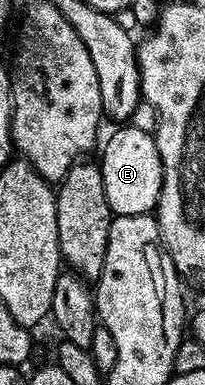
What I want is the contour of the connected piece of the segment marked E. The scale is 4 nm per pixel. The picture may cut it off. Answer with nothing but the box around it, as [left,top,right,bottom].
[99,126,163,216]

